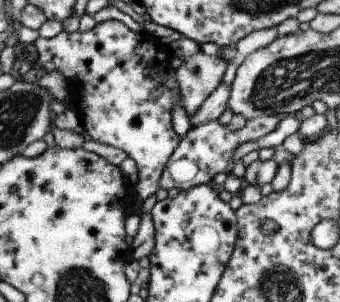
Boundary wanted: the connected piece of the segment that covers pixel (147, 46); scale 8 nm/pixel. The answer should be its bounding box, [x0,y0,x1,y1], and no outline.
[33,20,183,200]

